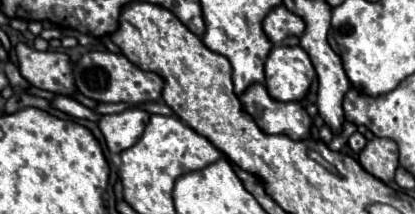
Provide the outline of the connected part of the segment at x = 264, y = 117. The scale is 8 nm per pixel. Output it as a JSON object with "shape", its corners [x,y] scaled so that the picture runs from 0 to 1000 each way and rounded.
{"shape":[[[605,397],[581,444],[581,491],[639,631],[692,631],[711,659],[735,659],[749,631],[754,556],[735,500],[653,463],[634,397]]]}

